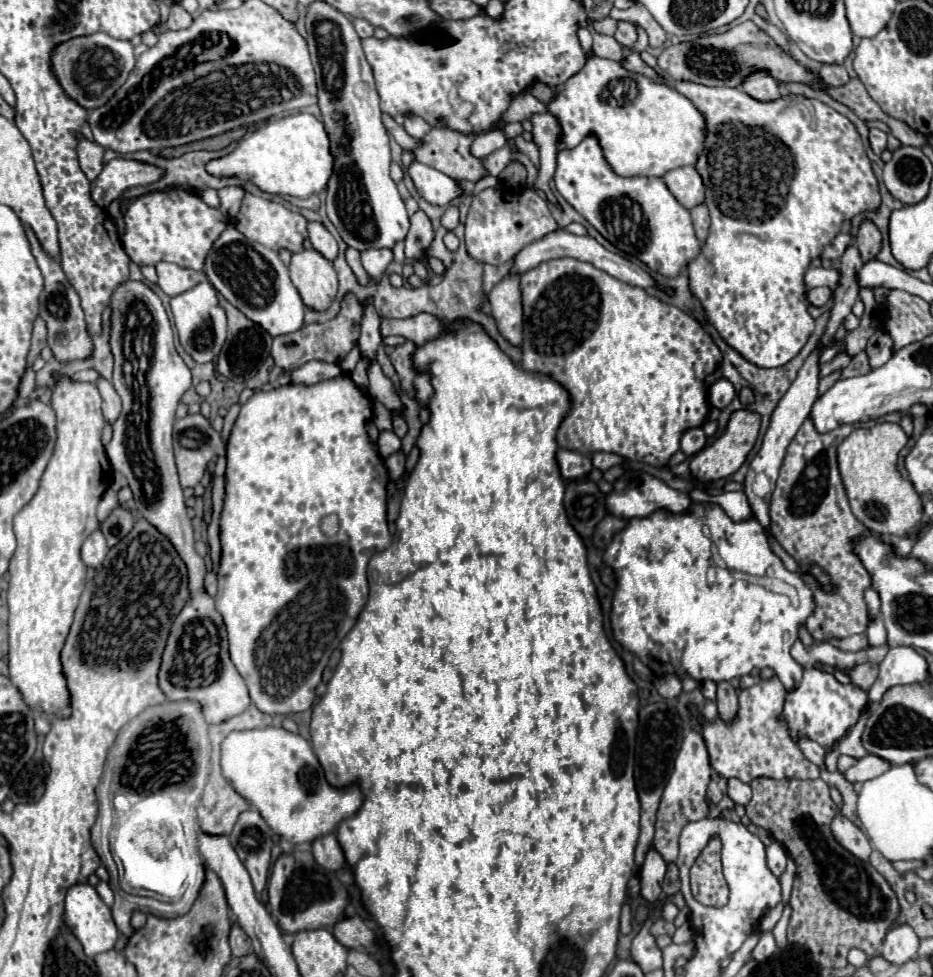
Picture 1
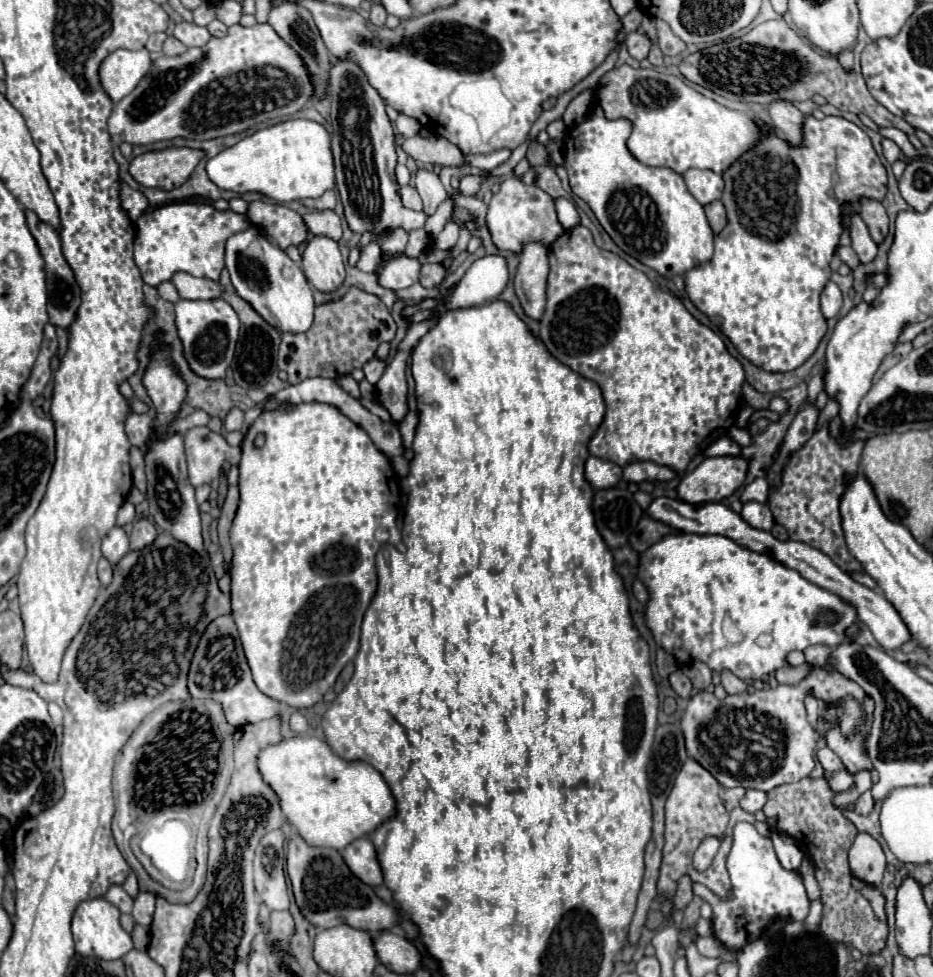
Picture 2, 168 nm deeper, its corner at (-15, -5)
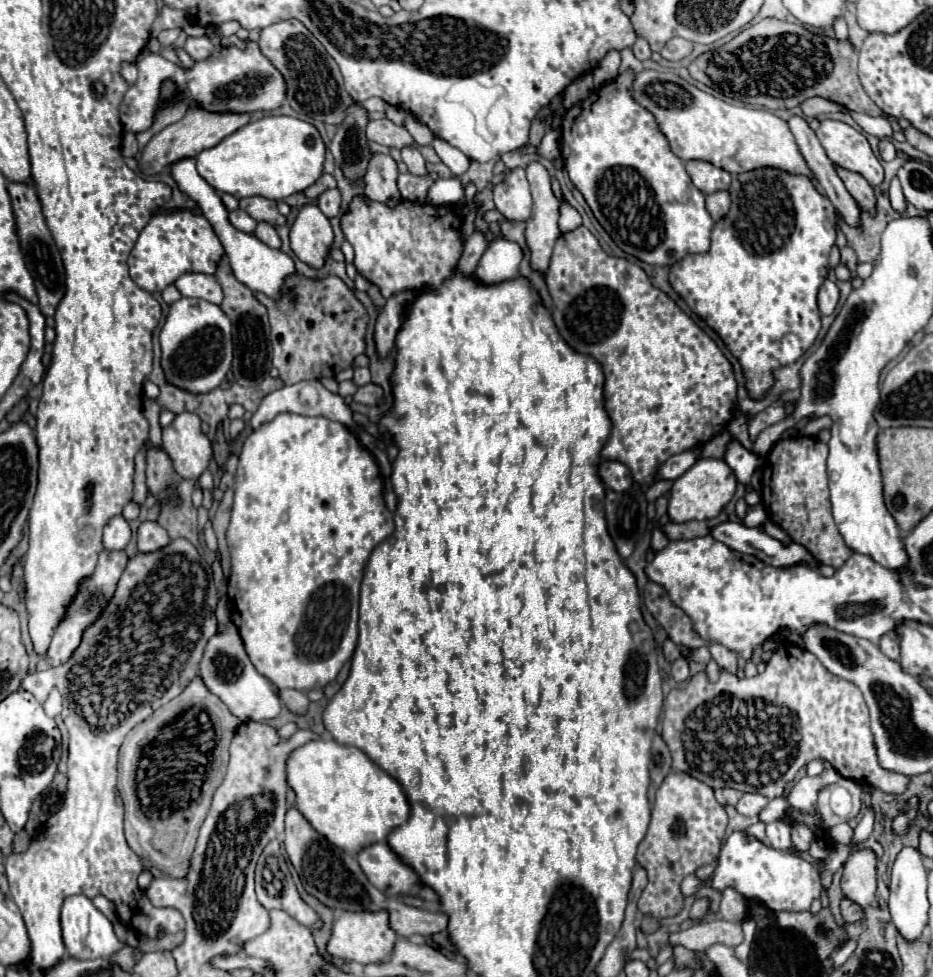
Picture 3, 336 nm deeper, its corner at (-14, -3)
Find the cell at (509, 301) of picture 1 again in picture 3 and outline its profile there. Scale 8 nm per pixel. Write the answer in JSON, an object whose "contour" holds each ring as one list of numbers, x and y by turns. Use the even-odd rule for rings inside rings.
{"contour":[[532,161,526,167,528,183,532,189,532,217,528,219,526,227,526,241,532,251,532,265,534,269,546,273,552,247,560,237,558,219,560,219,560,201,556,199,550,187,550,173,540,161]]}

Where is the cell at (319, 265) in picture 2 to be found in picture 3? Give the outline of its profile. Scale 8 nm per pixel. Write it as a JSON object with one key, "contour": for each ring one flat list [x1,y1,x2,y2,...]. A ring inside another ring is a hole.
{"contour":[[306,203,290,227,290,247,296,257,310,267,322,267,332,241,334,233,328,217,314,203]]}

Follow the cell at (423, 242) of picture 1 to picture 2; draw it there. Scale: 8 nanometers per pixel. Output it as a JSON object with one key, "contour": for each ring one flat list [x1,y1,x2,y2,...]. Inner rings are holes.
{"contour":[[425,169,417,171,415,189,419,191,419,195,423,199,423,213,427,217,431,217,437,211,437,207,449,197,447,191,443,189,439,177,433,171,425,171]]}

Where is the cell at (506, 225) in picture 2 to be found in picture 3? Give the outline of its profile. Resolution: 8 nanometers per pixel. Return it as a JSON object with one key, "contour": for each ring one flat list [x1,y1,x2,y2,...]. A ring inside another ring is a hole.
{"contour":[[522,167,512,169,502,183,494,187,496,209,512,221,524,221,530,217,530,187,526,181,526,171]]}

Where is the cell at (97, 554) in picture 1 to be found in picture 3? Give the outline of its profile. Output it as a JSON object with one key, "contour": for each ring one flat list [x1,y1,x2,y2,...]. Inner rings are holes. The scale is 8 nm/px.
{"contour":[[116,515,108,521,108,525,104,527,104,537,102,543,106,549,124,549,130,541,130,525,122,515]]}

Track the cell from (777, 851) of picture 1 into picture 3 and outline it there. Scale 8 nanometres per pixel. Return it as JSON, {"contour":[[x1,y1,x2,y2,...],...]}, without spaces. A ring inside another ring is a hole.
{"contour":[[784,821,768,823,766,825,766,837,768,837,768,843,774,849,780,849,780,851,790,851,792,849,792,845,790,845,790,827]]}

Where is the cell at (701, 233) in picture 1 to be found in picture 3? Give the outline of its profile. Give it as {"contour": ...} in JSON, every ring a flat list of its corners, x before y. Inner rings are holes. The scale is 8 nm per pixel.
{"contour":[[716,191,716,193,706,195,706,207,708,207,708,213,712,215,712,219,720,221,730,209,730,195,728,195,728,191]]}

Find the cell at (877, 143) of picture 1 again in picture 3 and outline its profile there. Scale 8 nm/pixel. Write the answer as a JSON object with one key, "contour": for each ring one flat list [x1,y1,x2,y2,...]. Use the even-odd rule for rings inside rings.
{"contour":[[880,139,878,151,880,151,880,157,882,157,884,161,892,161,892,159,896,159,896,149,894,149,894,145,892,145,890,139]]}

